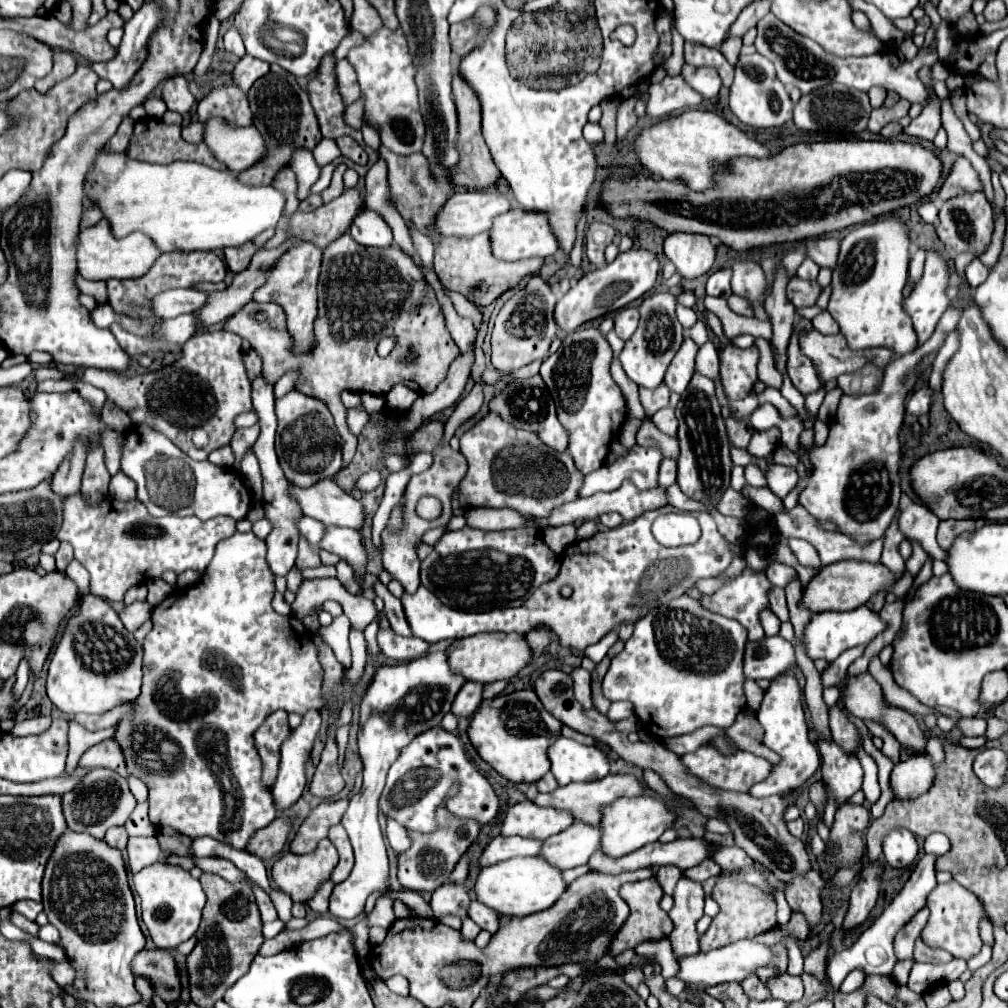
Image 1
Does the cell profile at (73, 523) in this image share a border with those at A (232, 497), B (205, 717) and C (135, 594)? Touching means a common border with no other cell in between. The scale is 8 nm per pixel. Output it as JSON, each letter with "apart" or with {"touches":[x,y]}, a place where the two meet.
{"A":{"touches":[182,516]},"B":{"touches":[215,550]},"C":{"touches":[129,588]}}

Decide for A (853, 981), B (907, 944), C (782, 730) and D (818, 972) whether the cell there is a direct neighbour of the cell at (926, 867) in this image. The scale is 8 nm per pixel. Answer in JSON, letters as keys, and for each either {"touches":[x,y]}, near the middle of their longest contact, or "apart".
{"A":{"touches":[852,971]},"B":{"touches":[899,929]},"C":"apart","D":{"touches":[826,964]}}

